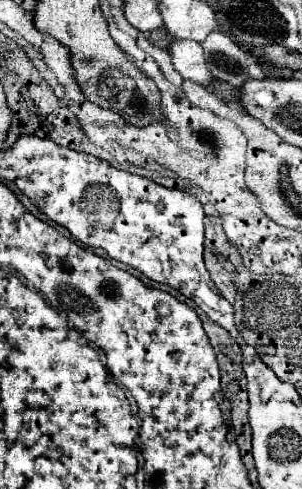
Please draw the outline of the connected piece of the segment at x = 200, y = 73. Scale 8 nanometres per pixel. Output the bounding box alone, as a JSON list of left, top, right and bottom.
[171,41,213,87]

